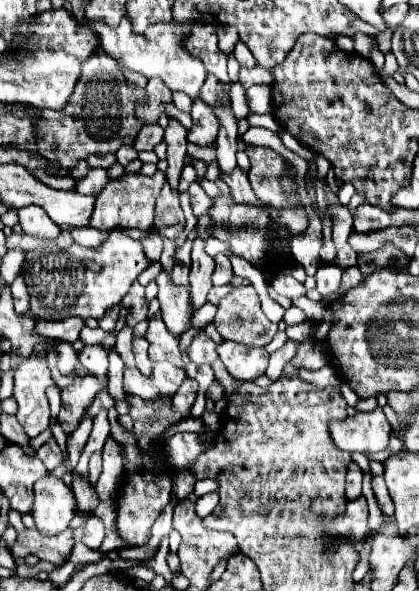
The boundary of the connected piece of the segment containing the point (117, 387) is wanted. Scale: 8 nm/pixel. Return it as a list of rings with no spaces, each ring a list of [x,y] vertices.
[[[111,347],[109,349],[109,373],[107,373],[109,387],[107,387],[107,391],[115,399],[115,409],[119,411],[119,415],[127,413],[127,401],[125,401],[125,393],[123,393],[123,369],[125,369],[125,363],[123,363],[121,355]]]

